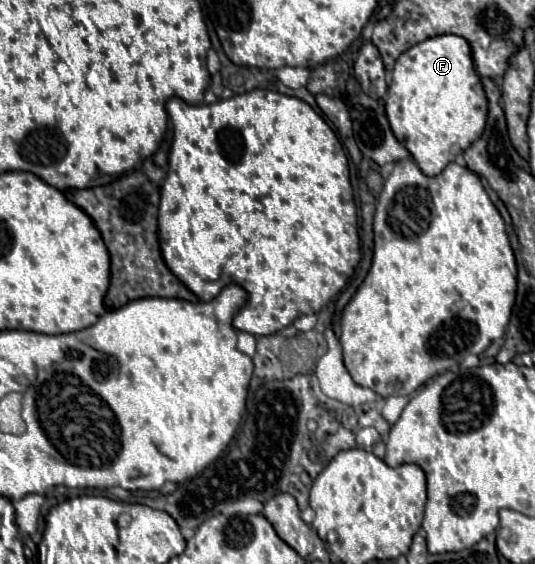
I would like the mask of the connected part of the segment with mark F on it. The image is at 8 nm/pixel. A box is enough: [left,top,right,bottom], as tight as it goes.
[385,35,487,177]

